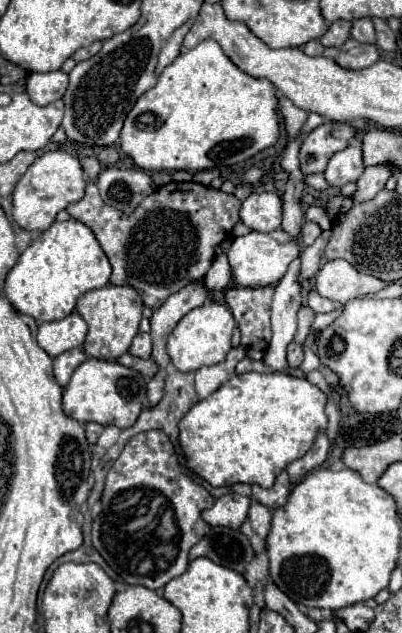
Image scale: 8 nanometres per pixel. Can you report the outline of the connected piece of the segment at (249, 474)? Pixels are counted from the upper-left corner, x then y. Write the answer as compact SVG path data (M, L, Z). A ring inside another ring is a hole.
M275 372L239 374L181 418L179 444L185 466L211 486L243 482L271 488L277 474L311 448L317 430L327 428L325 402L325 394L305 378Z

